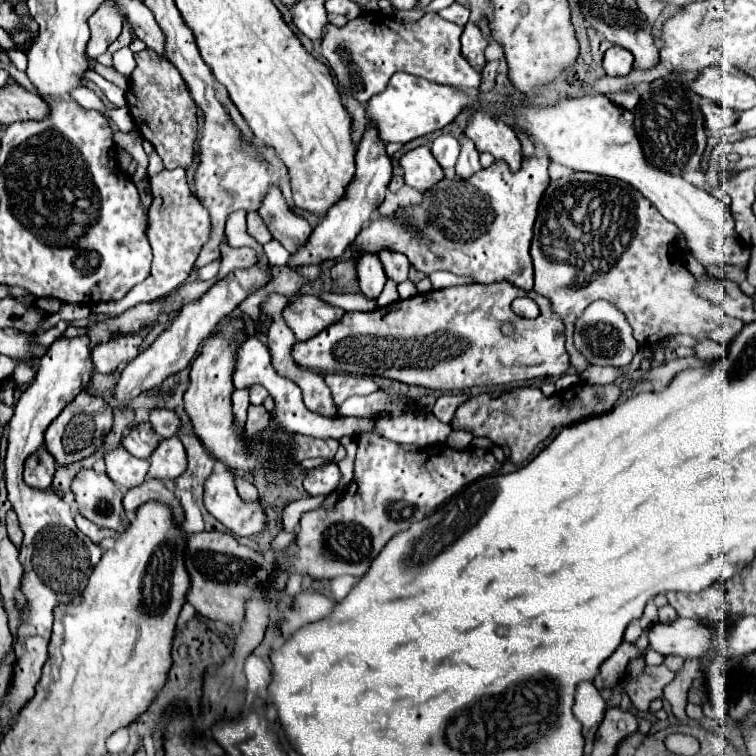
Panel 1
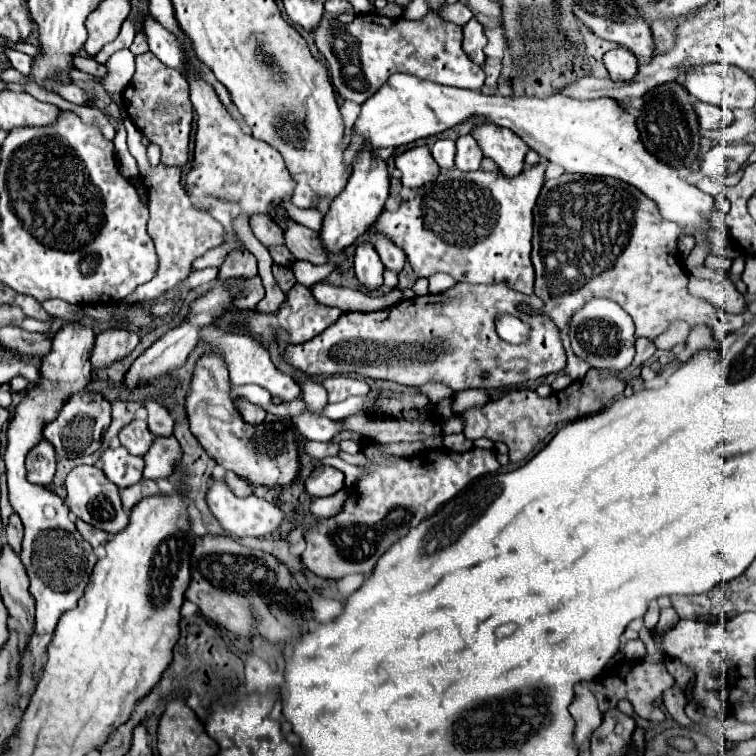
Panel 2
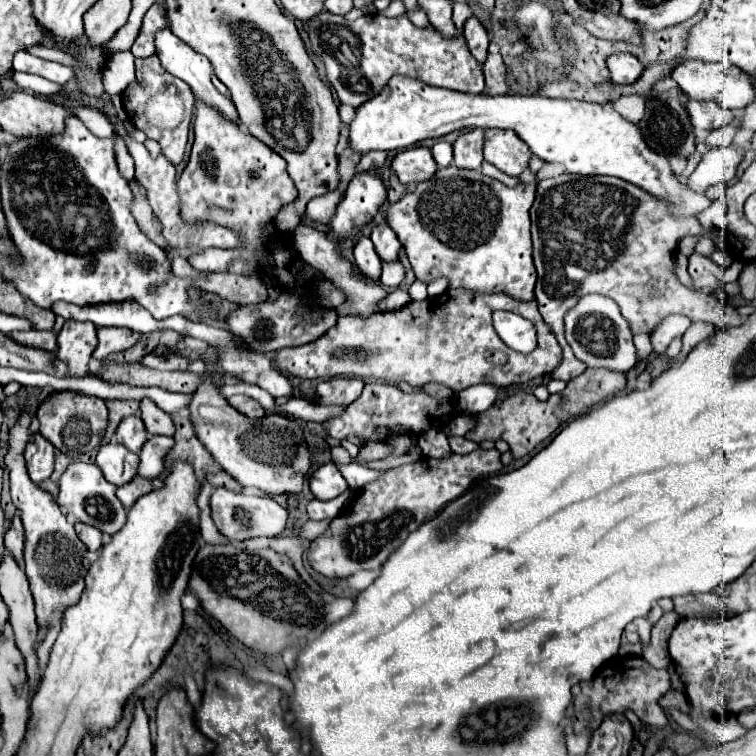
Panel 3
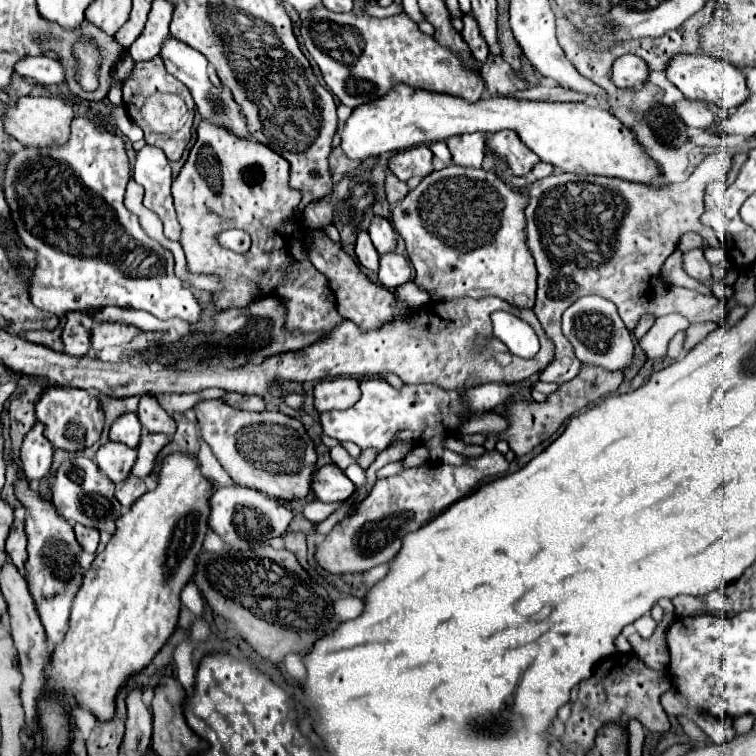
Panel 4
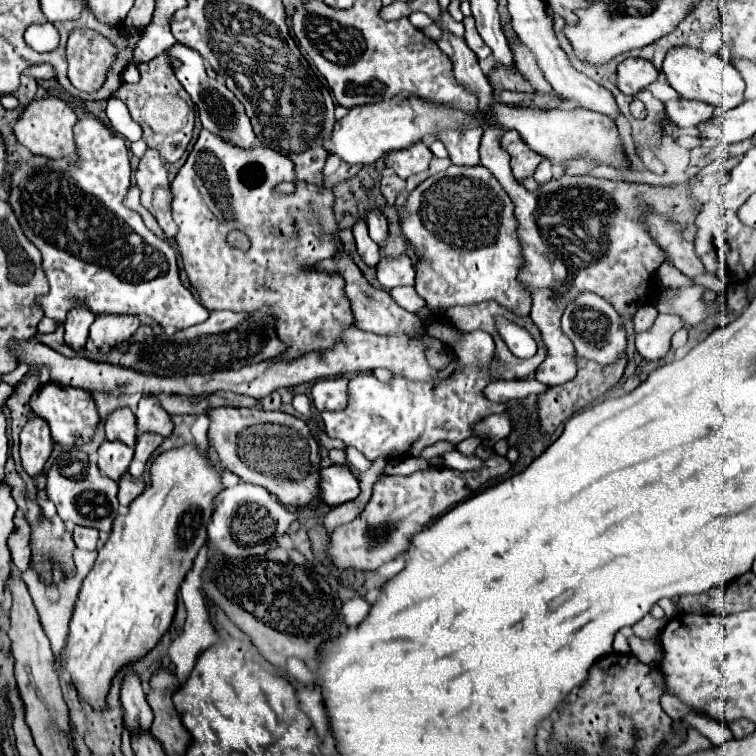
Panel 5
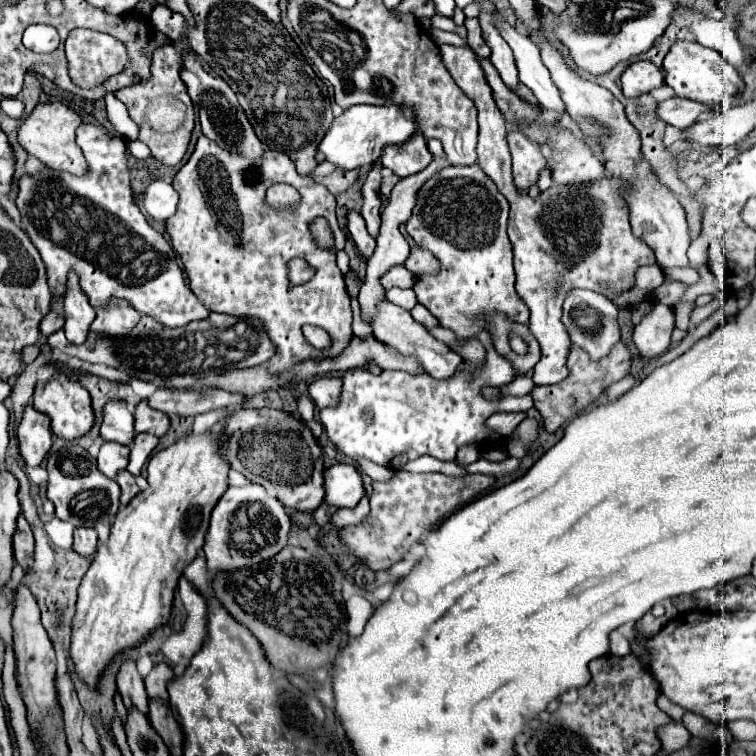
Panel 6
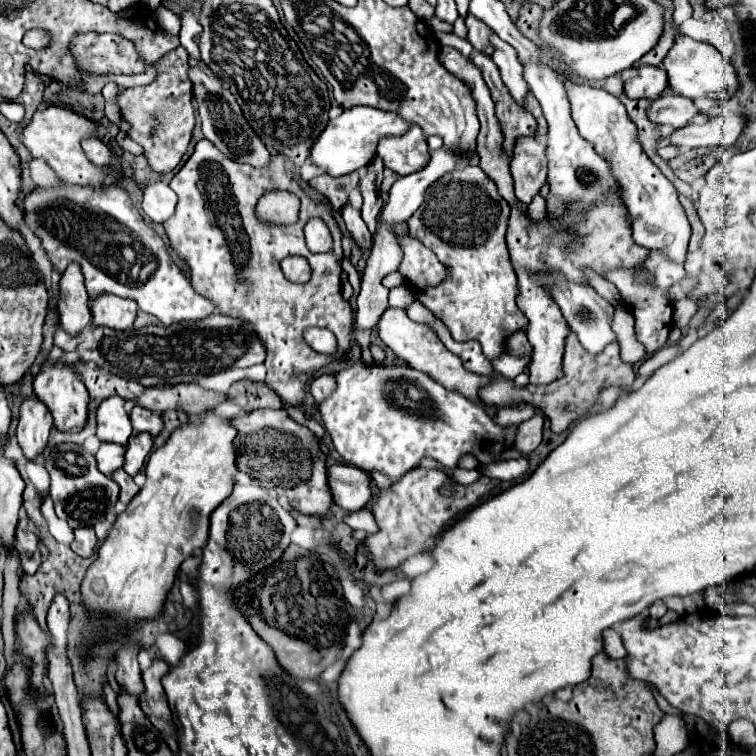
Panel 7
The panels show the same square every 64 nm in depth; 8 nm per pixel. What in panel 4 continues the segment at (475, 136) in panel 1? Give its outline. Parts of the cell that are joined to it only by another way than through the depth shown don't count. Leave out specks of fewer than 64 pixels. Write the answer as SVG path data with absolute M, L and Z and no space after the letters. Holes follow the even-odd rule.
M500 130L490 134L486 140L486 152L492 158L498 156L500 160L504 160L514 176L524 176L540 160L512 130Z

